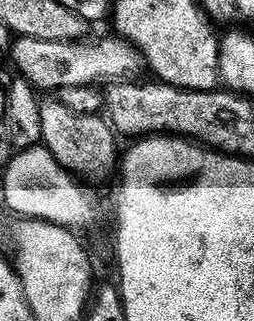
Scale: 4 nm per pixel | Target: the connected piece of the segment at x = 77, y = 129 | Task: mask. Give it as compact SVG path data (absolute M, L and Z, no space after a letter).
M42 101L41 142L49 149L51 156L55 156L55 160L63 169L82 179L105 178L112 170L114 173L118 165L119 149L117 150L118 139L112 125L102 115L101 118L97 114L80 114L79 111L72 110L61 102Z

